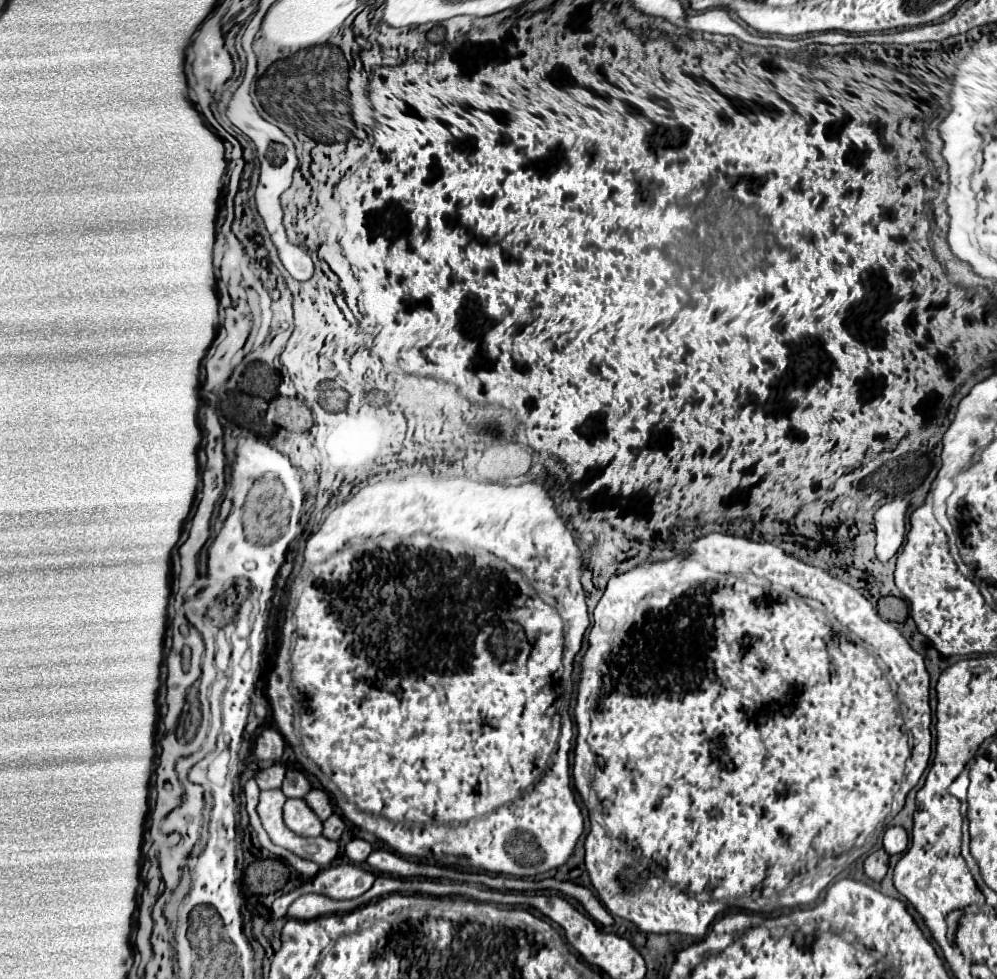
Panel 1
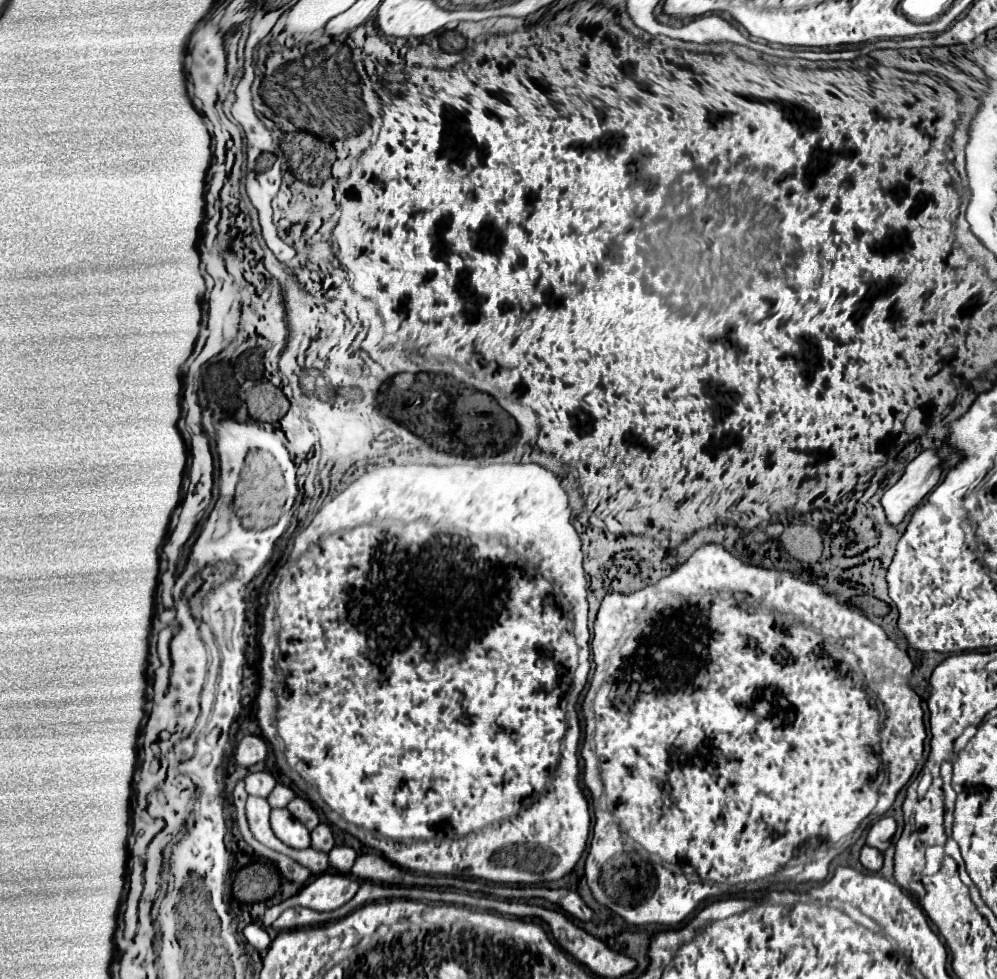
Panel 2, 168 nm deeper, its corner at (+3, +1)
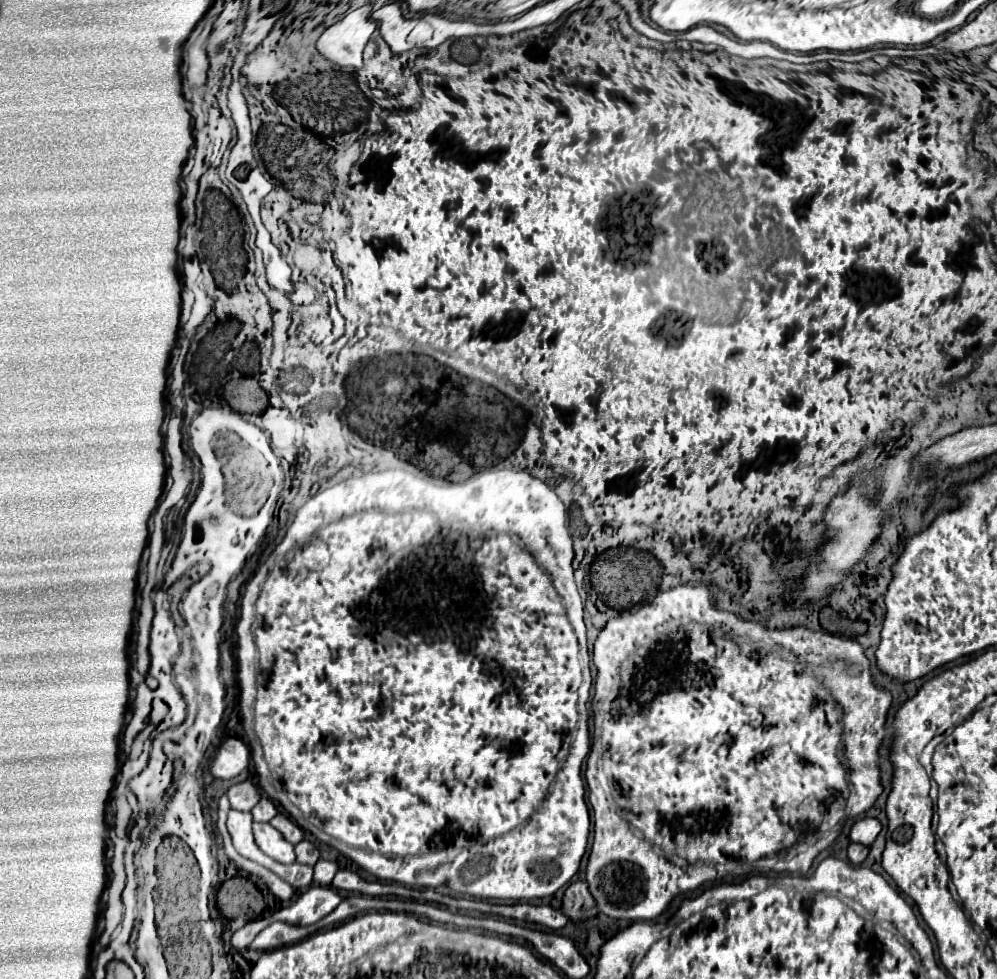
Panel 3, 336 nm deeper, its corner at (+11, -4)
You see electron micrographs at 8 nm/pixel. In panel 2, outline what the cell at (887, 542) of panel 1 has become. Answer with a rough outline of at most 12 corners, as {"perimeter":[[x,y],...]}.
{"perimeter":[[926,450],[880,500],[886,522],[904,516],[938,484],[938,454]]}

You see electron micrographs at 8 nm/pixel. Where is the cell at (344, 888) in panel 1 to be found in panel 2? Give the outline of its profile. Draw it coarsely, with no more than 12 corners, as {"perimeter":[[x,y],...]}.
{"perimeter":[[324,872],[296,896],[270,906],[270,926],[286,908],[336,910],[360,888],[348,874]]}

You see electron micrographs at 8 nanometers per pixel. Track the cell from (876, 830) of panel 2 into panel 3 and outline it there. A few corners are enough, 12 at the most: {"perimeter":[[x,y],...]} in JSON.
{"perimeter":[[870,817],[850,827],[850,841],[872,845],[882,825]]}

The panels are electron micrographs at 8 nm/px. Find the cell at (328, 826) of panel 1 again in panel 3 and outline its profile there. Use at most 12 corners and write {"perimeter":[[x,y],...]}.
{"perimeter":[[300,841],[294,847],[296,863],[316,865],[320,859],[310,841]]}

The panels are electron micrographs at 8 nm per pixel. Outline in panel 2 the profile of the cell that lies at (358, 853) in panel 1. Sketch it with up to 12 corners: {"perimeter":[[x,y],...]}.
{"perimeter":[[334,846],[330,864],[342,874],[352,870],[356,852],[350,846]]}

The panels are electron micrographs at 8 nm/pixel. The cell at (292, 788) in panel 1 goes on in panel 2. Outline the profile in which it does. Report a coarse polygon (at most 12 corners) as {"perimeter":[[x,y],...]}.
{"perimeter":[[278,782],[270,792],[272,808],[284,808],[296,794]]}

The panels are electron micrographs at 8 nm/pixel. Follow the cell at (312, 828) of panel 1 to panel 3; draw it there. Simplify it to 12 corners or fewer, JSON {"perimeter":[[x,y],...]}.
{"perimeter":[[254,823],[254,841],[278,863],[294,863],[288,845],[270,823]]}

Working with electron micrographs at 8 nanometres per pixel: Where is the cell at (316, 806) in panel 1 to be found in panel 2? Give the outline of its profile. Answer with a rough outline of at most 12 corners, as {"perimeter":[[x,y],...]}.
{"perimeter":[[306,798],[288,804],[294,818],[308,830],[320,824],[318,810]]}

